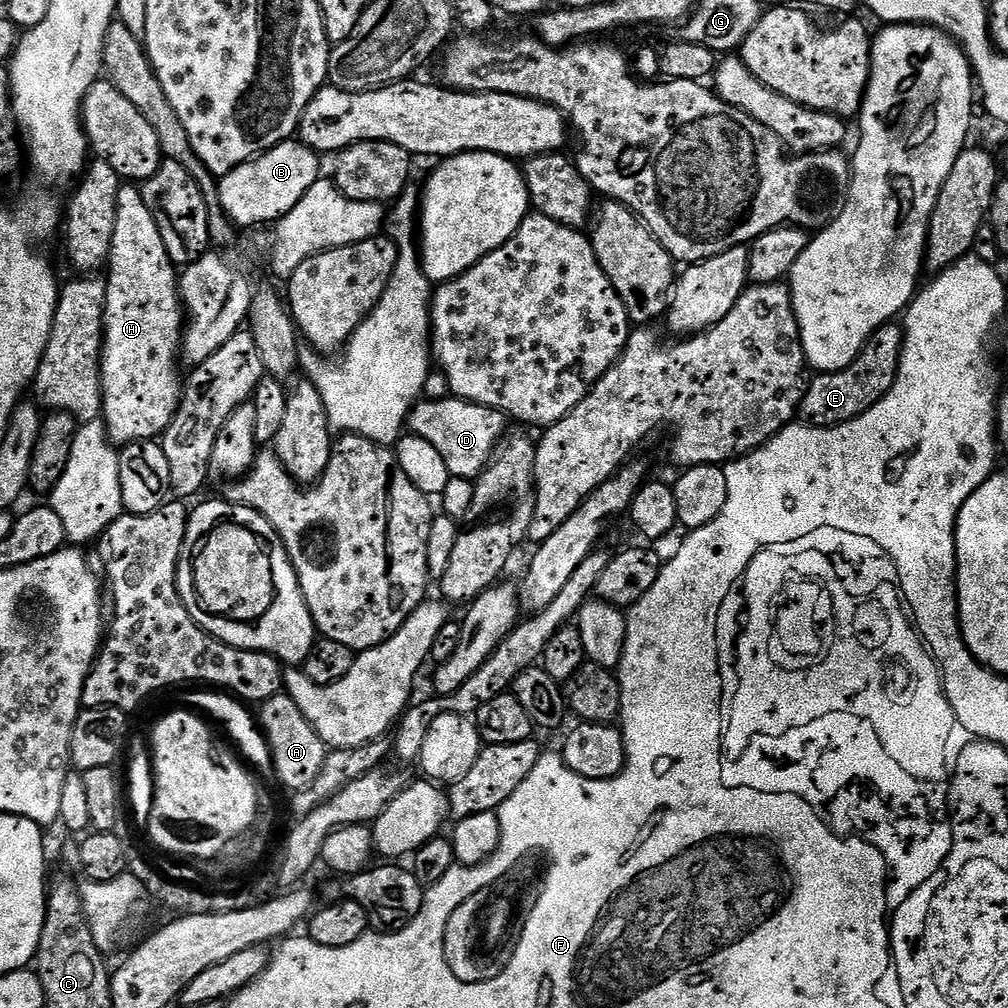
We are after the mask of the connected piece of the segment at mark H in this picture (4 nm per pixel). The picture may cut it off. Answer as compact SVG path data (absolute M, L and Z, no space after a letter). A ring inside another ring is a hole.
M121 186L118 190L118 210L114 218L114 242L112 252L108 255L106 265L106 283L104 286L104 346L100 357L100 390L104 393L104 406L102 419L108 429L108 438L113 444L123 446L133 444L135 440L156 440L163 437L164 431L170 426L176 408L180 404L182 391L182 372L176 365L176 356L182 352L182 337L186 323L186 313L180 302L180 289L178 287L178 268L172 263L170 254L166 254L166 245L162 243L162 234L158 234L158 222L154 222L154 214L144 204L140 188L136 186Z

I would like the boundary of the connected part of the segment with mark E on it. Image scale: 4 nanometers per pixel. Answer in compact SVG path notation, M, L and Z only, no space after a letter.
M899 323L883 324L865 342L863 350L840 372L822 372L808 381L808 389L800 403L799 423L810 428L833 428L858 418L870 410L894 386L900 355L904 349L905 331Z

